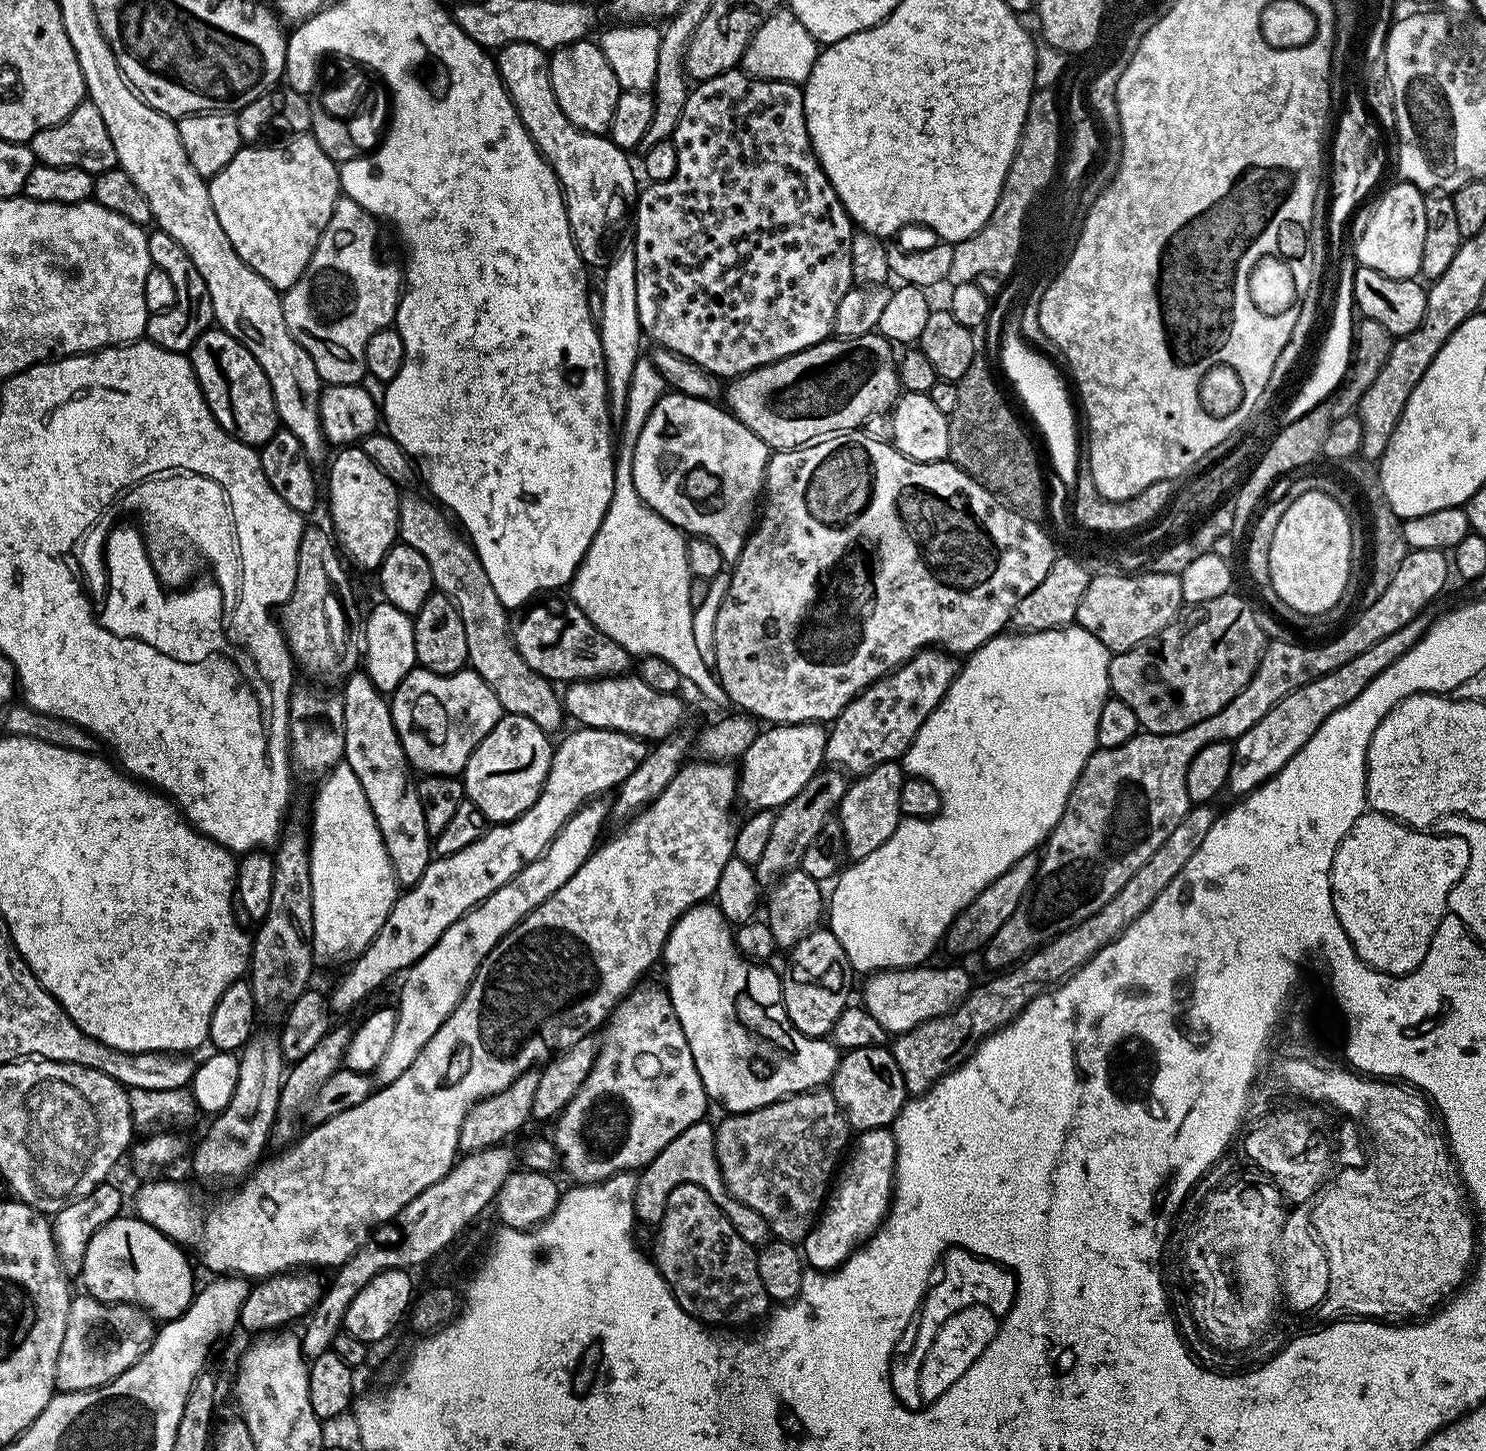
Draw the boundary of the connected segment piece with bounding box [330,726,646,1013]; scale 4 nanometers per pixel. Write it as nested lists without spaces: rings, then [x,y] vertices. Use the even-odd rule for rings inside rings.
[[[583,726],[575,730],[577,732],[570,733],[561,744],[555,745],[550,770],[546,774],[546,782],[538,798],[517,820],[505,824],[492,824],[479,840],[470,842],[470,846],[466,846],[466,850],[458,850],[458,854],[436,856],[432,863],[426,866],[426,874],[422,874],[422,878],[418,878],[416,884],[397,895],[386,922],[382,922],[382,930],[378,930],[378,934],[370,942],[370,946],[366,946],[362,955],[347,965],[348,973],[341,978],[340,985],[333,990],[332,996],[330,992],[330,1008],[333,1013],[350,1011],[371,992],[382,987],[395,972],[403,973],[417,964],[434,947],[438,938],[446,934],[450,925],[458,922],[458,918],[465,916],[475,904],[482,903],[487,896],[494,894],[494,890],[506,886],[506,882],[510,882],[514,874],[518,874],[530,862],[534,862],[534,858],[541,856],[562,830],[562,826],[582,805],[619,788],[623,780],[634,774],[641,758],[646,755],[645,741],[639,740],[637,736]]]

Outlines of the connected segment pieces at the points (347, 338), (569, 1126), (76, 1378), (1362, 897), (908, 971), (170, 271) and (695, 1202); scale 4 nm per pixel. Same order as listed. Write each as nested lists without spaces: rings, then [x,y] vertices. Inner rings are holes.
[[[341,195],[302,278],[282,296],[286,326],[302,350],[310,354],[314,370],[325,385],[361,383],[366,376],[366,341],[396,319],[402,272],[376,257],[376,224],[377,217]]]
[[[637,983],[636,986],[612,1009],[612,1015],[608,1017],[598,1036],[598,1047],[596,1050],[596,1060],[592,1063],[590,1074],[586,1074],[586,1082],[578,1086],[578,1094],[570,1098],[570,1102],[560,1111],[559,1116],[554,1121],[556,1136],[556,1155],[561,1169],[568,1171],[568,1176],[577,1185],[600,1184],[603,1180],[609,1180],[611,1176],[616,1176],[619,1172],[635,1173],[644,1167],[660,1153],[662,1146],[674,1142],[682,1130],[694,1126],[694,1122],[705,1119],[704,1111],[710,1107],[710,1101],[706,1090],[702,1086],[702,1078],[698,1078],[698,1066],[694,1066],[694,1054],[690,1054],[690,1042],[686,1042],[686,1034],[682,1030],[682,1022],[678,1022],[678,1014],[674,1014],[674,1006],[670,1002],[667,991],[656,984]]]
[[[87,1294],[73,1295],[70,1314],[66,1318],[66,1335],[62,1338],[62,1350],[58,1350],[56,1367],[56,1387],[62,1392],[81,1392],[109,1384],[118,1374],[122,1374],[144,1351],[145,1341],[140,1341],[132,1332],[124,1332],[117,1340],[112,1340],[103,1348],[96,1344],[96,1332],[111,1322],[120,1328],[124,1324],[123,1311],[113,1311],[107,1303],[96,1300]],[[112,1312],[116,1312],[112,1316]]]
[[[1373,810],[1365,811],[1360,816],[1358,822],[1348,831],[1338,851],[1335,852],[1331,868],[1332,901],[1334,902],[1335,913],[1338,914],[1338,920],[1342,924],[1343,929],[1346,930],[1352,945],[1355,946],[1355,952],[1358,956],[1372,968],[1386,973],[1388,976],[1406,976],[1416,971],[1421,962],[1425,960],[1425,956],[1429,952],[1429,944],[1437,932],[1437,926],[1441,924],[1441,918],[1447,912],[1449,892],[1461,880],[1462,874],[1469,868],[1469,862],[1469,843],[1461,836],[1437,834],[1426,830],[1414,829],[1406,824],[1398,823],[1397,820],[1390,818],[1388,815]]]
[[[913,966],[910,968],[889,968],[873,972],[864,984],[862,1006],[874,1014],[874,1022],[882,1026],[885,1033],[899,1034],[914,1030],[930,1018],[945,1016],[960,1001],[967,998],[974,987],[974,979],[964,968],[928,968]]]
[[[159,230],[148,232],[148,249],[153,265],[167,272],[170,282],[174,282],[176,301],[166,312],[157,312],[148,317],[147,339],[171,352],[191,353],[194,342],[207,328],[213,327],[214,317],[210,290],[206,290],[206,282],[202,282],[202,274],[198,274],[198,266],[190,262],[190,254],[170,238],[170,234]]]
[[[679,1184],[674,1190],[670,1190],[670,1198],[666,1198],[666,1210],[660,1223],[655,1225],[654,1232],[656,1241],[652,1244],[652,1252],[650,1251],[651,1259],[664,1281],[672,1288],[678,1306],[682,1306],[686,1314],[708,1326],[748,1324],[751,1320],[759,1321],[769,1315],[770,1301],[766,1286],[762,1286],[762,1278],[758,1278],[757,1249],[744,1241],[730,1218],[722,1214],[714,1198],[710,1198],[710,1194],[702,1190],[702,1186]]]

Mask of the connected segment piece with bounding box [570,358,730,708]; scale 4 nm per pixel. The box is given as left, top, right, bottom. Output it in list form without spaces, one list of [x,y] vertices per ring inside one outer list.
[[[641,358],[636,361],[634,374],[630,374],[630,386],[626,394],[626,406],[622,413],[624,425],[618,428],[618,455],[614,460],[616,477],[612,483],[612,497],[610,506],[602,518],[602,526],[598,526],[598,534],[590,542],[582,562],[577,566],[570,585],[570,599],[579,606],[590,618],[590,622],[602,634],[606,634],[618,646],[622,646],[633,657],[645,658],[653,656],[668,662],[678,670],[684,682],[692,683],[704,695],[708,704],[716,708],[729,707],[730,701],[726,690],[717,680],[715,671],[710,667],[709,661],[702,654],[698,654],[698,646],[694,643],[694,628],[692,614],[694,609],[690,606],[690,584],[693,575],[688,571],[686,562],[686,536],[679,528],[674,527],[666,518],[662,518],[638,494],[632,477],[632,459],[634,446],[642,434],[642,426],[650,416],[650,410],[664,398],[666,385],[662,374],[656,369],[650,358]]]

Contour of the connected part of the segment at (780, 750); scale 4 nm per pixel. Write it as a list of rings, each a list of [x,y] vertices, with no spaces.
[[[773,724],[757,731],[754,742],[746,750],[746,754],[738,764],[738,796],[745,800],[752,810],[775,810],[781,808],[814,774],[825,767],[824,751],[828,741],[828,733],[824,724]]]

